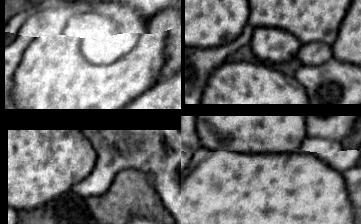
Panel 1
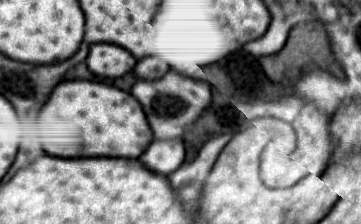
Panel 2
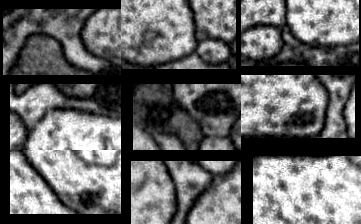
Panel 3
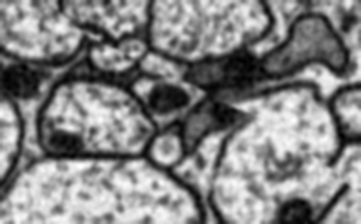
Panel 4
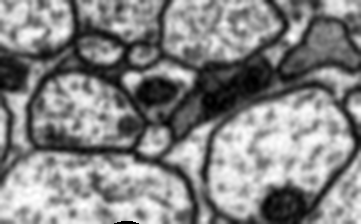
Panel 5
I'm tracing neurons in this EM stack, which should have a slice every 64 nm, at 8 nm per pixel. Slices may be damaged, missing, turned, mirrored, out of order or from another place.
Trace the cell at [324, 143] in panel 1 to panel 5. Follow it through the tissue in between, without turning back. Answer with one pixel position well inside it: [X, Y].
[157, 139]

